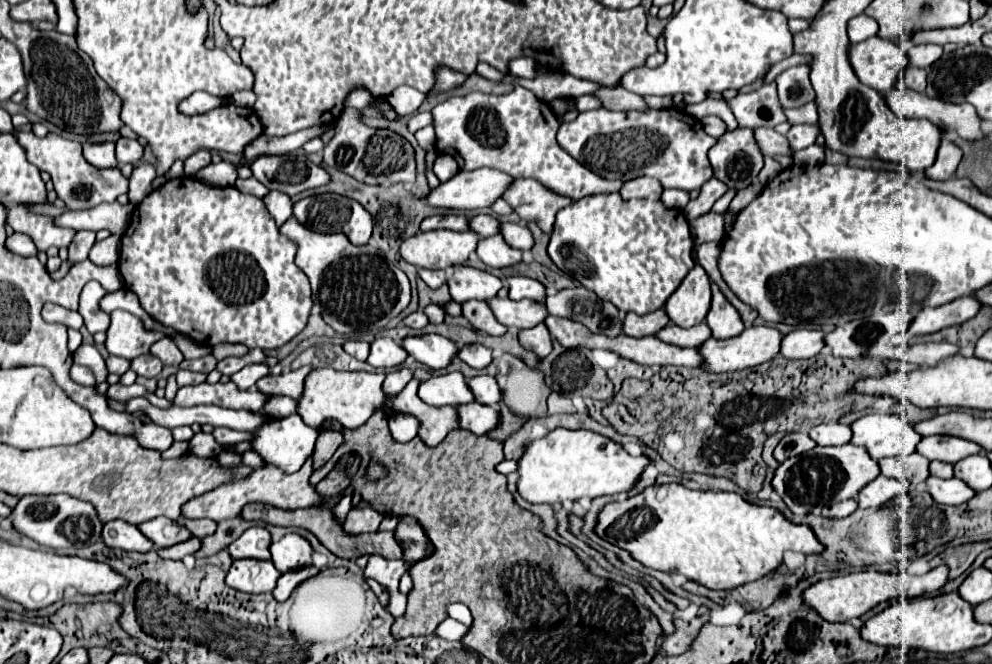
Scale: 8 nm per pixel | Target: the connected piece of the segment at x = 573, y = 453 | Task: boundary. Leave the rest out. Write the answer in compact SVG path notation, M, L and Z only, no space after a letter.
M555 429L547 437L537 439L525 447L519 459L517 491L529 503L563 503L581 497L601 497L615 493L629 493L639 481L641 473L651 461L645 455L633 457L619 443L587 429Z

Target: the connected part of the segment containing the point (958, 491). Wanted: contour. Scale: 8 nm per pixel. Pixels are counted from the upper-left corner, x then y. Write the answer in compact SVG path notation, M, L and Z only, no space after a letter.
M927 477L927 491L929 495L943 505L961 505L967 503L975 491L961 479L939 479L939 477Z

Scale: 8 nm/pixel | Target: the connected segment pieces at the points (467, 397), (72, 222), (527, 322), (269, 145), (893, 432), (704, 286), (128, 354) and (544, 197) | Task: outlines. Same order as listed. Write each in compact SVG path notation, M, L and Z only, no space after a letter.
M461 373L433 375L429 381L423 381L419 385L419 397L427 405L433 405L433 407L443 407L443 405L457 407L457 405L475 401L475 397Z
M117 201L113 203L103 203L97 205L95 209L87 209L87 211L79 211L73 215L57 215L53 217L53 221L57 223L57 227L71 227L75 231L99 231L99 229L107 229L115 235L121 235L129 221L131 221L131 213L133 207L131 205L119 205Z
M491 297L487 305L493 309L493 315L497 317L499 323L515 329L527 329L537 323L541 323L547 315L545 305L539 305L529 299L521 301L511 301L511 299L501 299L501 297Z
M315 125L313 127L298 131L285 137L269 137L269 135L261 135L257 137L253 143L247 145L247 149L243 151L245 161L255 159L257 155L287 155L294 150L302 147L307 141L320 137L330 126Z
M865 415L851 429L851 443L867 447L873 459L909 455L921 441L921 435L899 415Z
M695 265L681 281L677 291L667 299L665 313L669 323L679 327L693 327L701 323L711 303L711 281L701 265Z
M111 311L109 313L111 323L105 339L105 347L111 355L119 355L125 359L135 359L139 355L149 353L149 347L163 339L169 337L163 331L151 331L145 329L141 319L127 311Z
M515 179L513 185L509 185L509 193L501 199L505 199L523 221L535 221L545 233L551 233L555 213L571 203L571 199L559 197L553 191L549 193L549 189L533 179Z

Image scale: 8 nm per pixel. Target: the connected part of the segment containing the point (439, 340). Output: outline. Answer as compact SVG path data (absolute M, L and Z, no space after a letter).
M421 335L421 337L407 337L403 347L409 355L413 355L419 363L427 365L429 369L445 369L457 357L457 345L441 335Z

